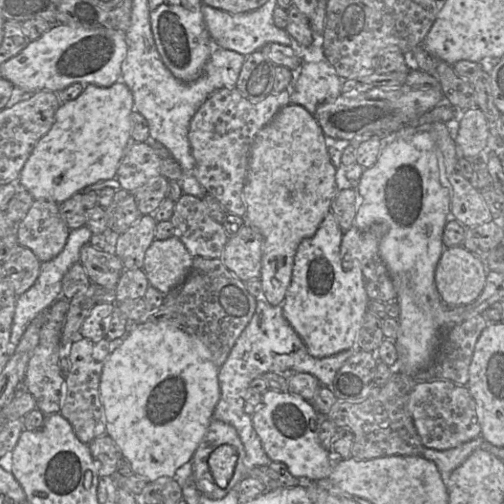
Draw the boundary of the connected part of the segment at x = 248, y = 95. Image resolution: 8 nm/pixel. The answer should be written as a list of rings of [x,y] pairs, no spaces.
[[[260,50],[246,56],[236,88],[251,103],[259,103],[273,90],[275,66]]]

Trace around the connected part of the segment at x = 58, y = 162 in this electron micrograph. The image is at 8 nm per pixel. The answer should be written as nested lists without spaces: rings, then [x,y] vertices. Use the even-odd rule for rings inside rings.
[[[117,81],[112,86],[100,87],[96,85],[85,85],[82,93],[74,100],[61,103],[55,113],[55,119],[50,130],[37,142],[33,148],[31,154],[29,155],[27,161],[25,162],[18,183],[21,187],[26,189],[35,200],[47,200],[54,201],[56,203],[61,203],[73,196],[75,193],[83,189],[84,187],[94,184],[101,180],[107,180],[116,178],[116,172],[118,166],[123,158],[127,147],[131,143],[131,113],[134,108],[133,95],[127,85],[121,81]]]

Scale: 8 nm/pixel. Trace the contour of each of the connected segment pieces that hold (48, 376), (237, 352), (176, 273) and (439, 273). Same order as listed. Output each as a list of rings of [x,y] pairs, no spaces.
[[[60,297],[47,310],[41,312],[45,313],[45,323],[40,331],[39,343],[28,361],[23,381],[23,388],[32,394],[36,400],[36,408],[45,416],[59,413],[62,406],[65,377],[61,374],[59,360],[64,356],[61,337],[68,309],[69,300]]]
[[[265,299],[257,301],[252,319],[236,340],[226,361],[219,368],[220,398],[213,414],[214,419],[235,428],[244,446],[244,465],[247,468],[266,466],[271,462],[253,427],[252,416],[244,411],[245,394],[250,382],[267,372],[287,376],[294,372],[305,372],[315,376],[321,385],[331,387],[338,370],[359,350],[355,343],[351,349],[341,353],[324,358],[313,357],[308,353],[299,335],[285,319],[282,306],[273,306]]]
[[[176,236],[155,239],[145,253],[143,270],[150,285],[167,294],[185,280],[193,258]]]
[[[462,245],[444,248],[435,271],[435,286],[443,303],[450,306],[474,302],[485,287],[489,270]]]

